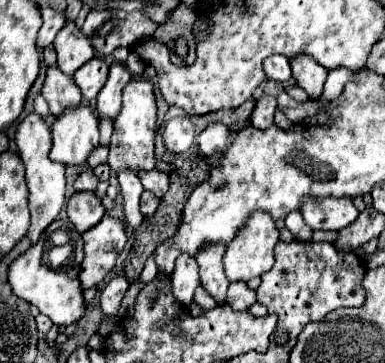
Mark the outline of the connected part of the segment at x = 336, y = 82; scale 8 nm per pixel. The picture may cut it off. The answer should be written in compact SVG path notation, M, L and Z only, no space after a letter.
M334 69L334 71L330 71L328 79L326 79L324 93L322 93L324 99L326 101L336 99L342 93L342 89L344 89L344 85L346 85L348 79L352 79L352 71L348 71L348 69Z

